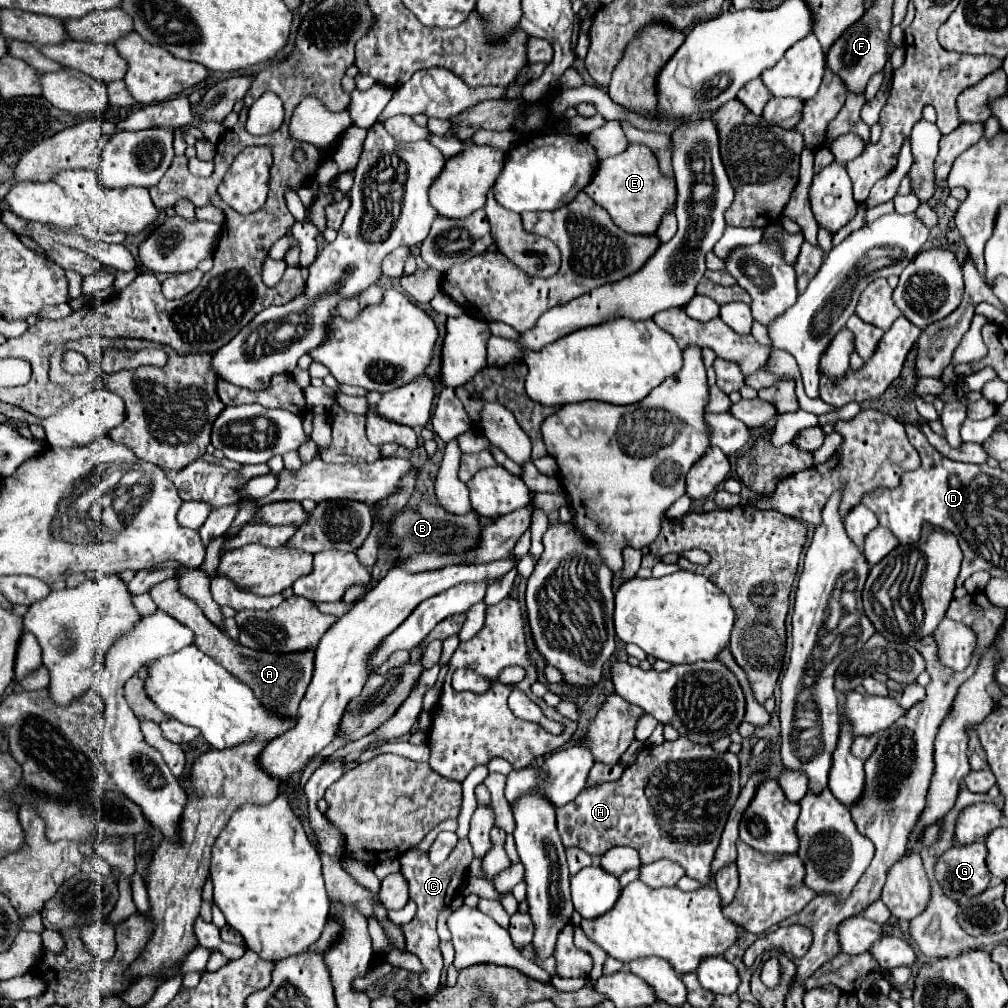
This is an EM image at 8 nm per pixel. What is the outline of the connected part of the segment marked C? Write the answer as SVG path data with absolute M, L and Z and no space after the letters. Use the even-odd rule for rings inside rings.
M461 838L457 848L447 856L447 860L443 864L431 864L427 854L419 852L419 850L409 850L399 858L401 864L401 874L409 884L409 898L417 904L417 914L415 918L401 926L405 940L407 940L407 950L411 954L415 954L421 964L425 966L425 980L431 984L439 984L439 974L443 968L443 958L441 958L441 950L439 950L439 936L435 932L435 924L437 924L437 914L457 896L457 892L463 886L463 880L467 876L467 868L473 860L473 848L469 844L467 838Z

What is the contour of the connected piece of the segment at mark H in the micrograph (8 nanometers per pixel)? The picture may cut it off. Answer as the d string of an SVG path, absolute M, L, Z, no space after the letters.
M687 738L663 742L659 746L645 746L637 762L627 768L619 782L607 788L583 788L583 792L567 806L555 812L557 830L565 848L577 846L591 856L601 856L613 846L631 846L639 852L641 864L651 864L661 858L681 864L689 878L711 886L711 862L721 840L729 810L739 796L739 760L731 752L715 752L711 746L693 744Z

